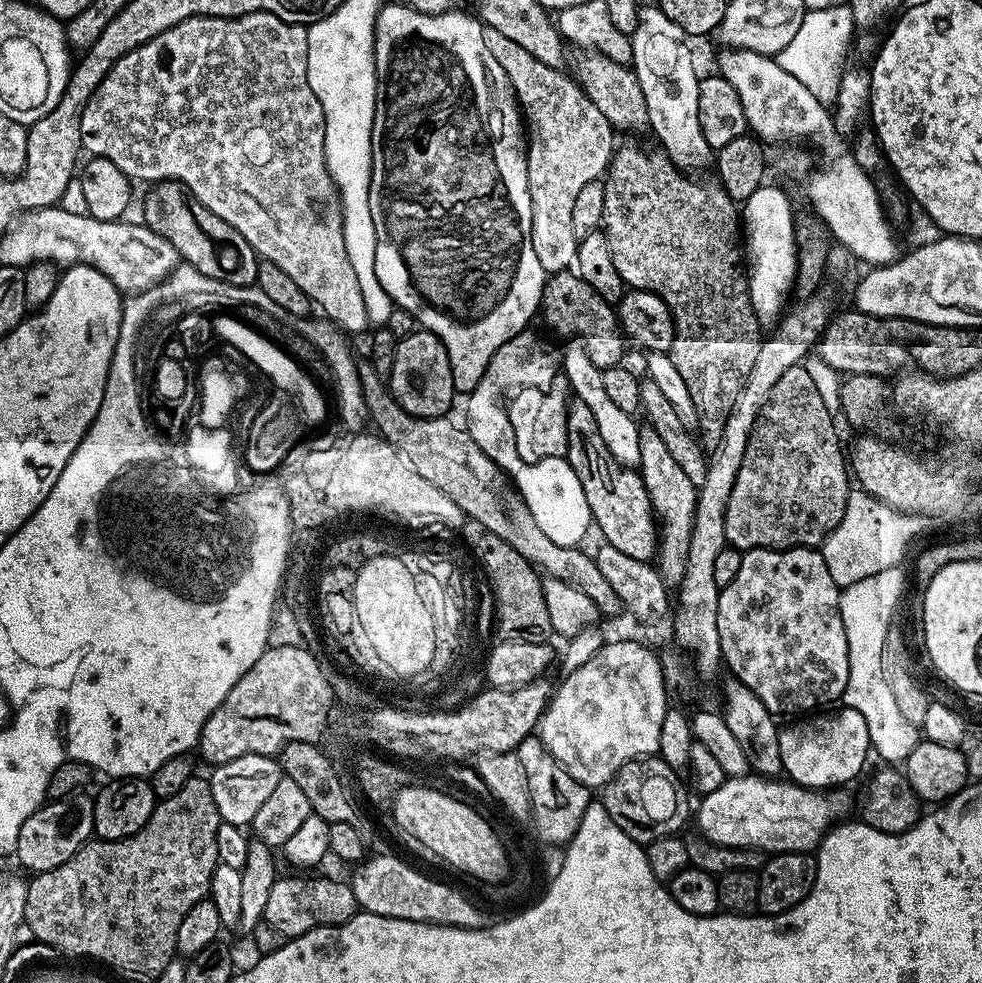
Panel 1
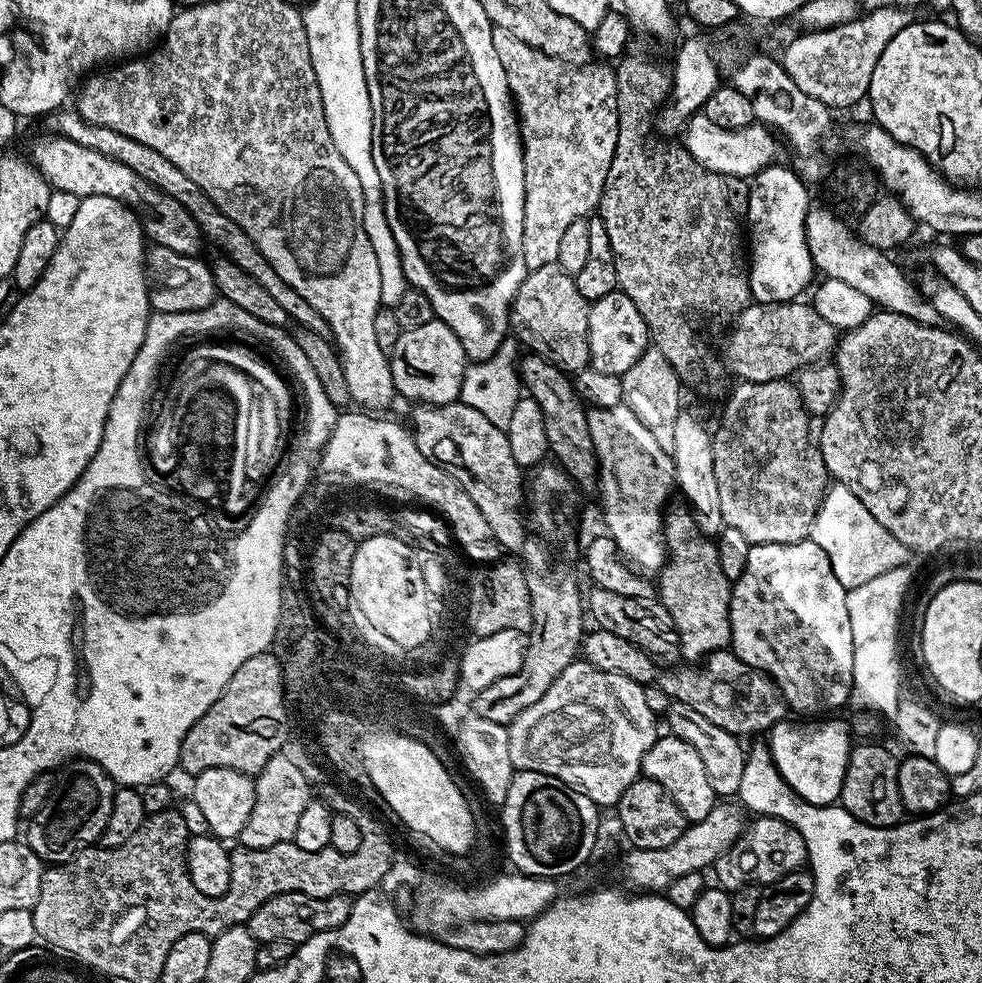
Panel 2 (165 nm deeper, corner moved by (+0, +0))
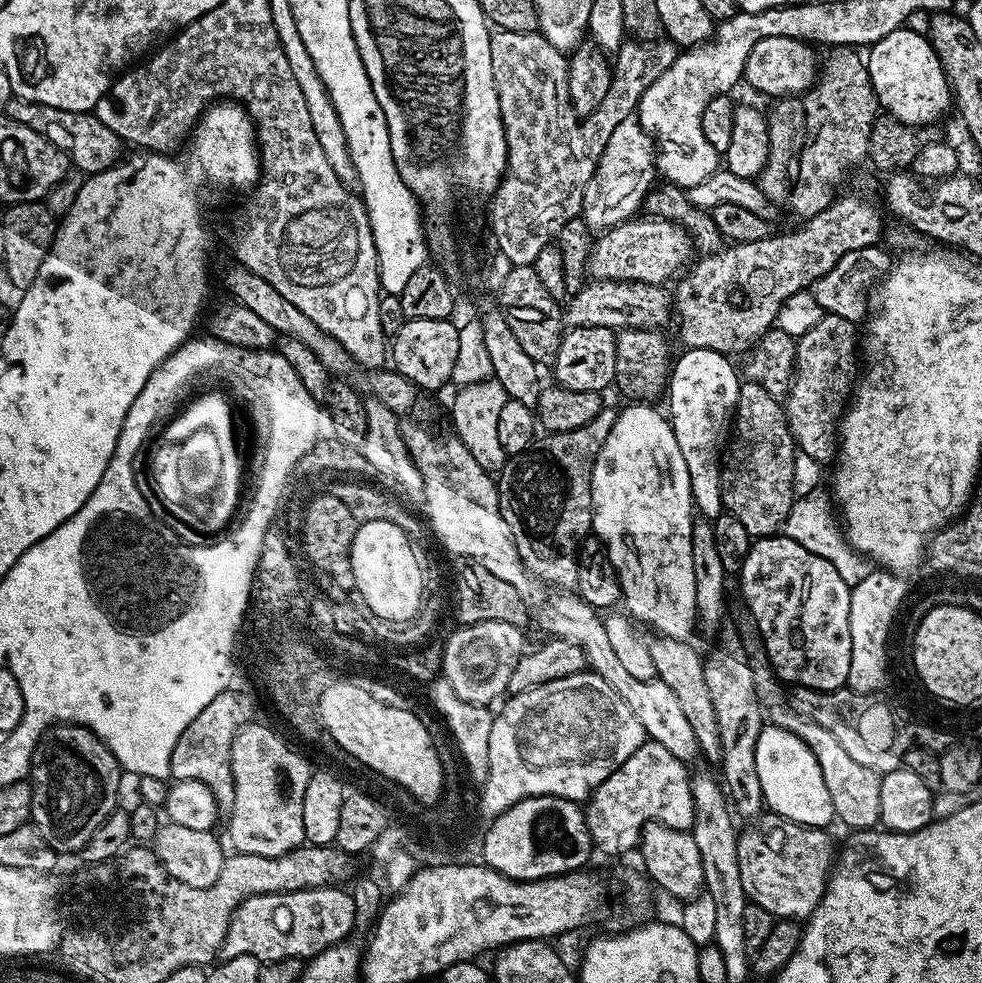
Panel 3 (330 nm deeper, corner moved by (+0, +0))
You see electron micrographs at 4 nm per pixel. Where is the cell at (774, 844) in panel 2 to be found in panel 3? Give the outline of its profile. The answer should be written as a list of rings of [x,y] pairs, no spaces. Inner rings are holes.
[[[775,814],[761,815],[747,827],[737,835],[736,849],[738,874],[749,901],[770,910],[774,918],[807,921],[824,897],[838,856],[837,845],[832,845],[825,829],[808,828]]]

